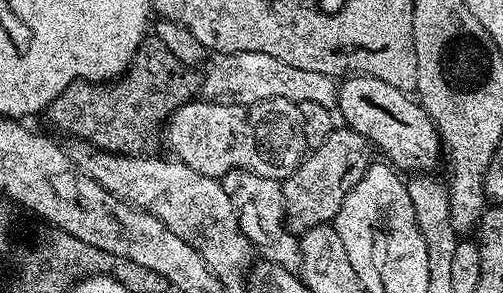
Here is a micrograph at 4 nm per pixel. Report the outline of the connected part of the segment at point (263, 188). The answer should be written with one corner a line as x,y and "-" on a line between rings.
235,169
230,171
222,178
222,184
226,195
230,195
230,203
236,212
236,218
240,224
240,229
244,232
244,237
249,245
260,249
265,253
267,260
274,265
280,265
284,269
291,271
300,268
300,242
297,234
288,228
284,220
284,186
281,182
270,179
269,177
260,177
256,173
251,173
248,169

